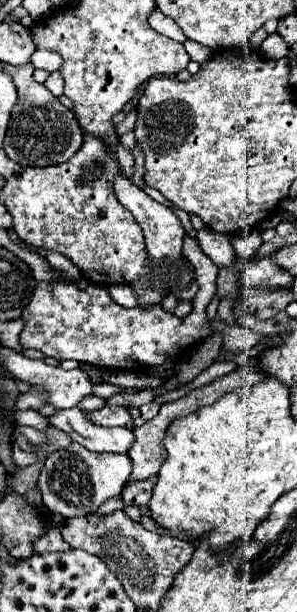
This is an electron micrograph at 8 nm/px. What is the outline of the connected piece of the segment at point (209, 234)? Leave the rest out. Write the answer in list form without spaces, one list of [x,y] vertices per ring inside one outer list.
[[[201,228],[197,232],[197,242],[217,268],[231,268],[235,262],[235,250],[225,234],[213,232],[211,228]]]

